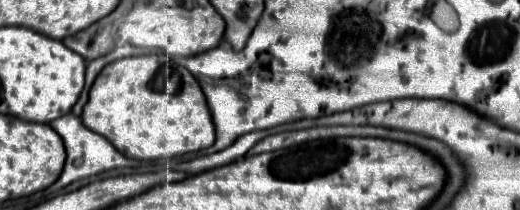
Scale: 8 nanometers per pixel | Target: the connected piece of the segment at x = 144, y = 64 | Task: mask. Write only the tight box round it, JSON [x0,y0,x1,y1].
[81,54,215,160]

